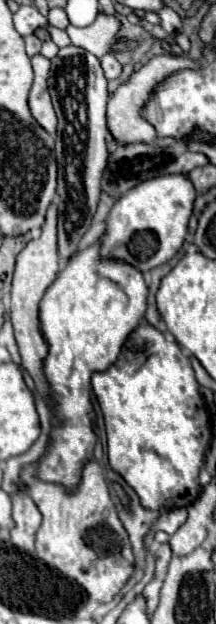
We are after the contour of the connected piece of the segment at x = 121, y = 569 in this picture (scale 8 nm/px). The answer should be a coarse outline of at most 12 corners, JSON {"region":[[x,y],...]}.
{"region":[[25,464],[47,566],[111,602],[135,574],[101,464],[75,490]]}

